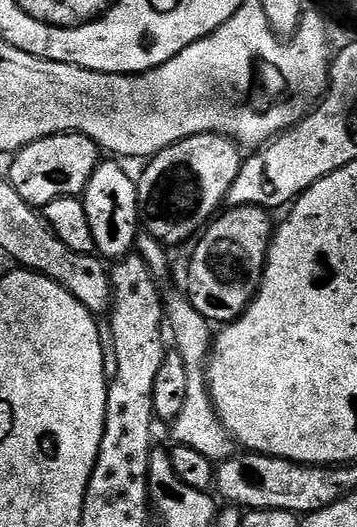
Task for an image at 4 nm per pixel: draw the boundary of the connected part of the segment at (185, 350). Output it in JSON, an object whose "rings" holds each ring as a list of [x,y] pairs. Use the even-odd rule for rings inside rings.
{"rings":[[[183,293],[167,299],[166,326],[170,331],[175,353],[180,354],[182,360],[186,360],[186,376],[190,376],[186,391],[186,405],[182,408],[178,420],[171,423],[170,430],[179,445],[194,448],[194,452],[202,452],[202,456],[206,456],[214,464],[222,463],[233,457],[234,443],[231,436],[228,435],[228,430],[220,423],[220,417],[216,414],[212,397],[208,391],[206,359],[209,357],[214,341],[213,327]],[[174,341],[176,341],[176,346]]]}

